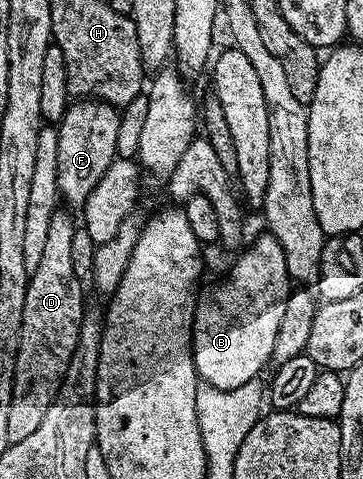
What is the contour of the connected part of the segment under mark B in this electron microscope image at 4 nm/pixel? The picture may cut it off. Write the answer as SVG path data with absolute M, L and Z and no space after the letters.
M267 231L261 233L261 237L252 246L249 244L239 254L241 257L237 256L233 260L231 269L221 280L225 280L221 285L214 286L212 293L199 294L196 314L192 317L192 358L196 364L197 378L205 385L213 385L219 389L242 387L242 383L257 380L261 376L264 364L272 361L274 339L278 339L282 311L286 311L290 278L282 243L278 243L278 239Z

